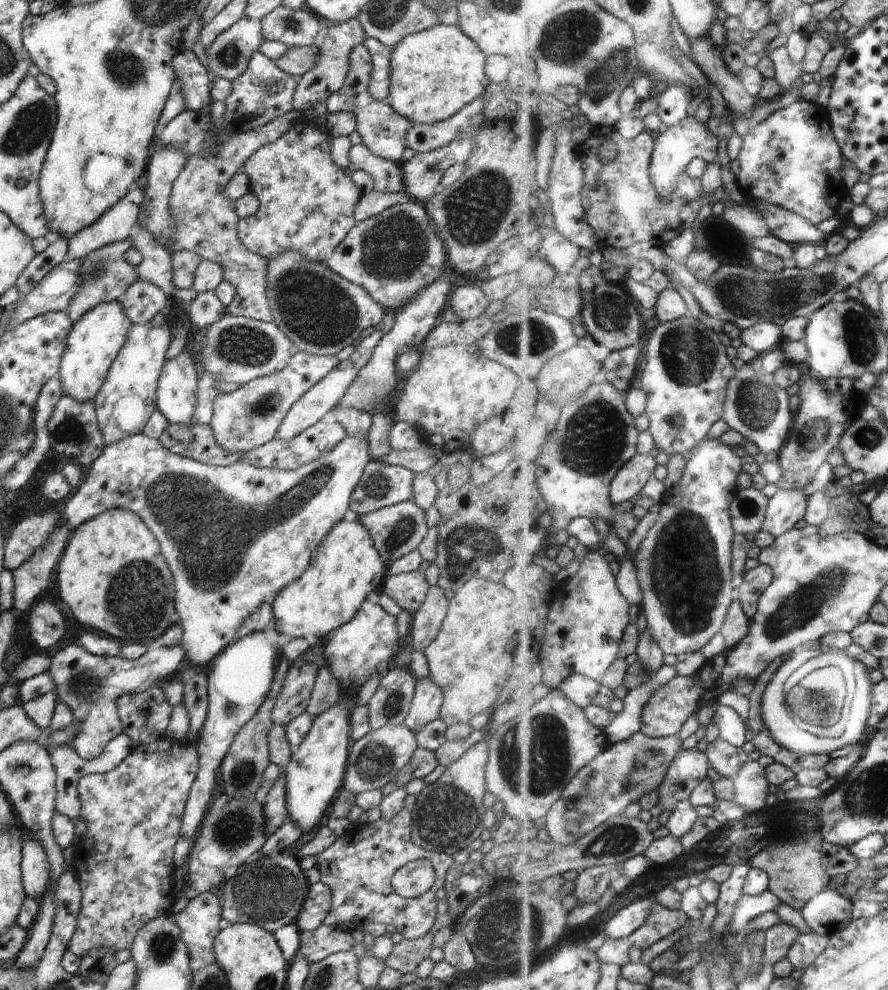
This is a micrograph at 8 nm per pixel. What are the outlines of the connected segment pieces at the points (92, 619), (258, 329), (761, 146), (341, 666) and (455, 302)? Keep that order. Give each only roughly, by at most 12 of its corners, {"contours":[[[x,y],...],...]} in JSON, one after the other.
{"contours":[[[133,512],[71,532],[58,594],[86,629],[152,644],[172,572]],[[225,315],[200,366],[241,387],[280,372],[291,340],[273,322]],[[796,102],[744,138],[740,186],[820,224],[850,190],[830,112]],[[367,598],[327,634],[323,656],[356,693],[389,671],[396,617]],[[459,286],[447,306],[462,320],[481,317],[489,304],[478,286]]]}

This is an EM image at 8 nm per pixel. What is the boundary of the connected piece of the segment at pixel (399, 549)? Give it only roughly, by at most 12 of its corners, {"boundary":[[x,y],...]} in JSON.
{"boundary":[[402,501],[358,518],[388,566],[427,535],[425,511]]}

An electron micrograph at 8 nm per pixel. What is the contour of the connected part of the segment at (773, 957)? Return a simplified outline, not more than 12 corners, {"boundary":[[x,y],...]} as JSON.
{"boundary":[[782,923],[767,931],[766,964],[789,956],[800,930]]}

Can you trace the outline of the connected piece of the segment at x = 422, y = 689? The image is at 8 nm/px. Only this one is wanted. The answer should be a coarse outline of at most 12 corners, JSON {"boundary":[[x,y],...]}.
{"boundary":[[430,676],[416,681],[403,722],[417,733],[439,718],[444,695]]}

